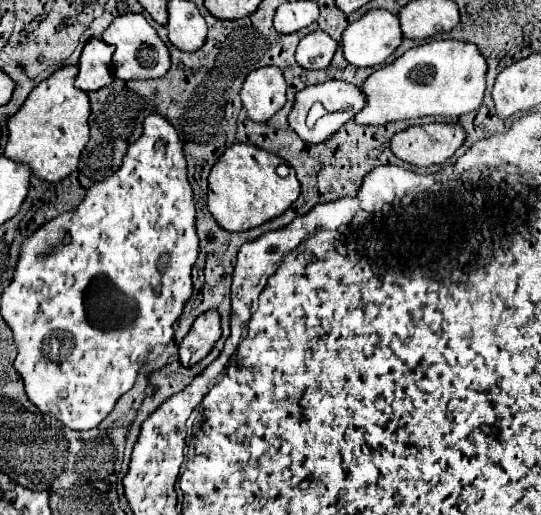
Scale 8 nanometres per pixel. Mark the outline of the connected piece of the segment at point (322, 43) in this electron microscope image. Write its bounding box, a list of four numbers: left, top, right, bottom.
[295,32,339,70]

